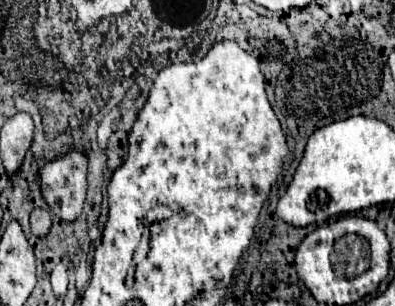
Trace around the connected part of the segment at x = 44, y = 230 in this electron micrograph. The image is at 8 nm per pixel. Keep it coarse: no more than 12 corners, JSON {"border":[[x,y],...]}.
{"border":[[31,213],[31,233],[41,237],[51,229],[51,213]]}

